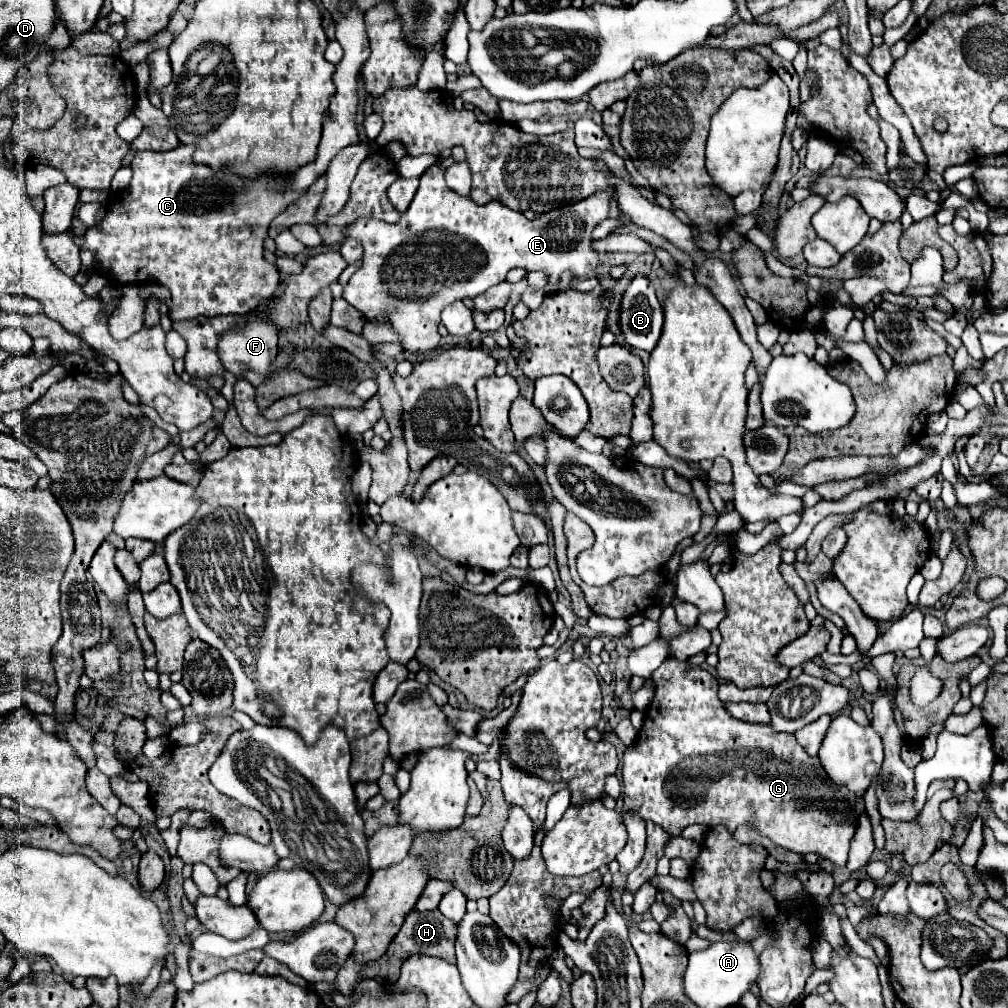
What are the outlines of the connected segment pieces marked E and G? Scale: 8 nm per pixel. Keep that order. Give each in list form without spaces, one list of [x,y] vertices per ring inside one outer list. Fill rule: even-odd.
[[[438,164],[430,166],[422,178],[420,188],[408,206],[408,212],[396,224],[386,224],[374,218],[358,218],[344,230],[344,238],[360,240],[366,256],[362,258],[362,268],[350,278],[344,288],[344,298],[352,304],[366,320],[378,320],[386,316],[392,330],[402,338],[402,348],[410,354],[432,352],[440,344],[438,322],[444,306],[454,300],[474,298],[494,284],[506,282],[506,274],[512,268],[524,268],[528,272],[540,270],[548,276],[548,292],[556,292],[560,276],[564,272],[572,274],[572,284],[590,278],[600,266],[598,252],[592,248],[592,230],[610,216],[612,190],[596,192],[580,202],[568,204],[564,208],[538,214],[534,220],[528,220],[524,214],[506,208],[500,202],[488,202],[478,206],[472,198],[464,198],[450,190],[444,182],[444,168]]]
[[[666,660],[652,674],[652,682],[656,690],[650,714],[646,708],[640,736],[624,750],[622,758],[626,810],[634,810],[644,820],[660,824],[672,836],[680,836],[690,824],[724,824],[730,832],[748,824],[782,848],[800,854],[814,852],[836,866],[846,866],[850,840],[858,828],[858,796],[844,784],[834,784],[820,760],[808,756],[794,734],[774,732],[770,724],[734,720],[718,700],[718,680],[706,668],[688,660]]]

